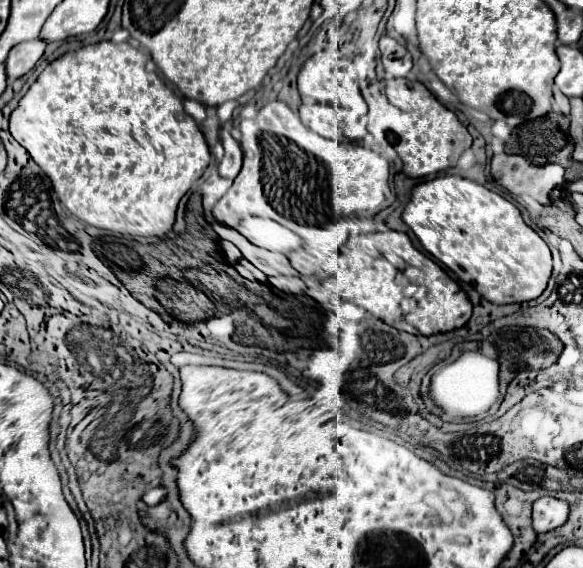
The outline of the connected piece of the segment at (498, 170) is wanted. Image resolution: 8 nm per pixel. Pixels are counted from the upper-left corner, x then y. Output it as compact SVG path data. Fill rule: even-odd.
M495 154L491 158L491 176L515 196L531 196L539 204L551 204L551 190L565 184L559 164L533 166L515 154Z

